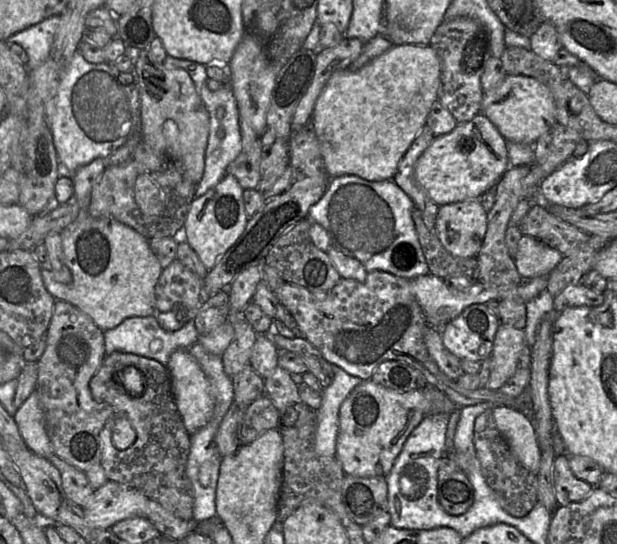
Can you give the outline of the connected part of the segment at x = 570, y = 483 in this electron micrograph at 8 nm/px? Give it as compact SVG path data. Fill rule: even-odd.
M568 454L558 455L553 463L552 477L558 506L580 502L587 498L593 489L593 486L573 474L568 456Z

